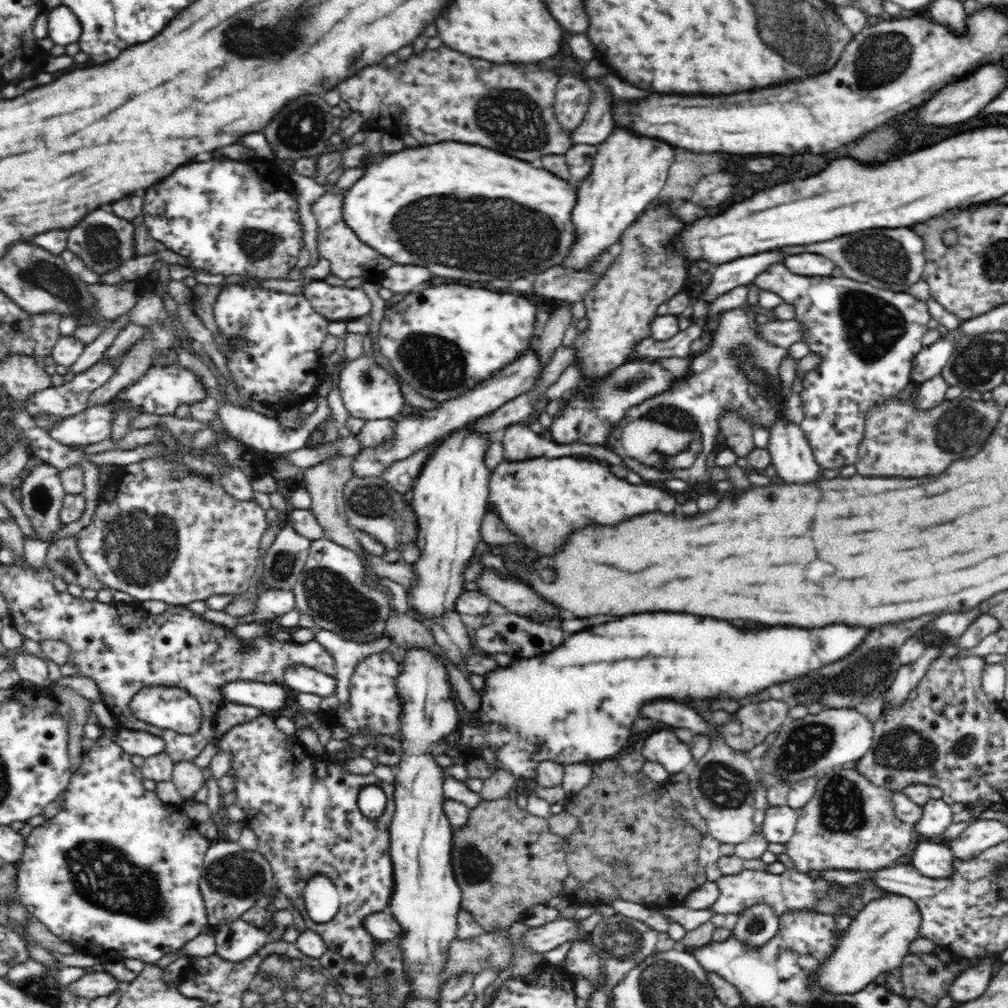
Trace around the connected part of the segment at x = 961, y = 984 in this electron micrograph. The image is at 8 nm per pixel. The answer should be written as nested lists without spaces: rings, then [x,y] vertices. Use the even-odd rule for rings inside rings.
[[[992,958],[976,960],[976,966],[968,968],[964,974],[960,974],[952,981],[949,986],[949,995],[955,1002],[970,1002],[970,1000],[978,998],[980,994],[984,994],[988,982],[990,982],[992,962],[994,962]]]

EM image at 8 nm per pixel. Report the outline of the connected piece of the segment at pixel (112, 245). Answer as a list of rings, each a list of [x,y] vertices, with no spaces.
[[[94,210],[76,226],[68,229],[67,248],[84,262],[88,270],[92,270],[94,274],[104,274],[108,270],[118,268],[122,262],[135,258],[134,225],[111,212]]]

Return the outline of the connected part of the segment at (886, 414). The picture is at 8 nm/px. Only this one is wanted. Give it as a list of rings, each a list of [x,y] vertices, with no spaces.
[[[965,394],[954,400],[944,400],[939,406],[918,412],[912,402],[900,404],[896,398],[885,399],[877,403],[870,411],[865,411],[865,434],[859,445],[856,458],[858,474],[864,476],[906,476],[906,478],[922,478],[922,476],[936,476],[942,474],[954,460],[972,456],[984,446],[988,440],[988,434],[996,428],[996,422],[1000,420],[1000,410],[991,399],[983,401],[979,396]]]

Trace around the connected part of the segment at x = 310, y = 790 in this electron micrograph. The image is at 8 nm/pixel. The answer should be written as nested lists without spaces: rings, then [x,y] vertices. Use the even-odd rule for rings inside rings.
[[[268,714],[230,729],[217,750],[231,754],[231,769],[228,773],[233,776],[236,804],[244,811],[243,823],[253,830],[258,838],[257,851],[272,867],[274,891],[282,901],[292,903],[303,914],[303,919],[308,921],[304,900],[306,880],[318,872],[330,878],[339,891],[342,902],[333,920],[312,925],[314,933],[322,937],[328,951],[338,952],[346,961],[350,960],[356,965],[370,965],[375,954],[376,940],[366,930],[363,921],[370,914],[388,910],[389,900],[393,896],[394,884],[389,853],[389,826],[395,813],[393,785],[380,781],[370,771],[356,771],[354,774],[337,771],[335,766],[322,756],[307,753],[295,736],[280,731],[274,723],[274,717]],[[366,785],[378,785],[387,796],[383,815],[376,820],[364,816],[358,807],[358,794]]]

